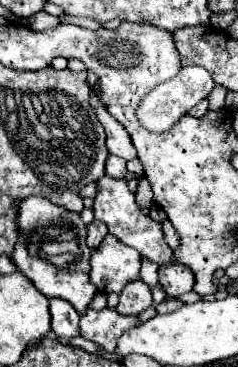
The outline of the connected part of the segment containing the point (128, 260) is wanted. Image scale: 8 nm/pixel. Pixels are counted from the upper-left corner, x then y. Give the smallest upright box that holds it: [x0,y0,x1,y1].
[91,235,141,293]

